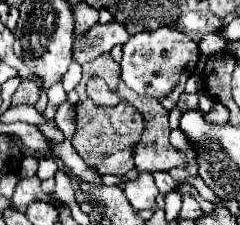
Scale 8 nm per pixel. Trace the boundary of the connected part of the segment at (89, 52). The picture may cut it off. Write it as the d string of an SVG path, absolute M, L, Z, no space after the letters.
M109 22L105 26L97 24L83 38L75 36L73 56L75 56L75 60L79 60L83 64L83 62L97 58L103 52L109 52L113 46L127 42L129 38L131 38L129 32L119 22Z

